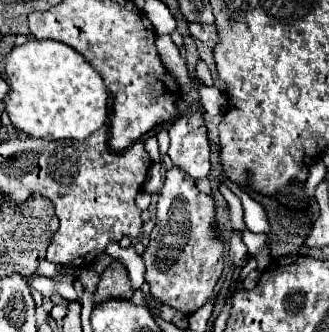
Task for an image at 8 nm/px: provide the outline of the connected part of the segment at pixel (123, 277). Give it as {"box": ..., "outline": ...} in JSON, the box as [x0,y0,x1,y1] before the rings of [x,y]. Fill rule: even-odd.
{"box":[94,261,134,303],"outline":[[[112,261],[112,265],[100,275],[100,283],[94,295],[94,303],[100,303],[110,297],[130,299],[134,295],[128,269],[120,261]]]}

